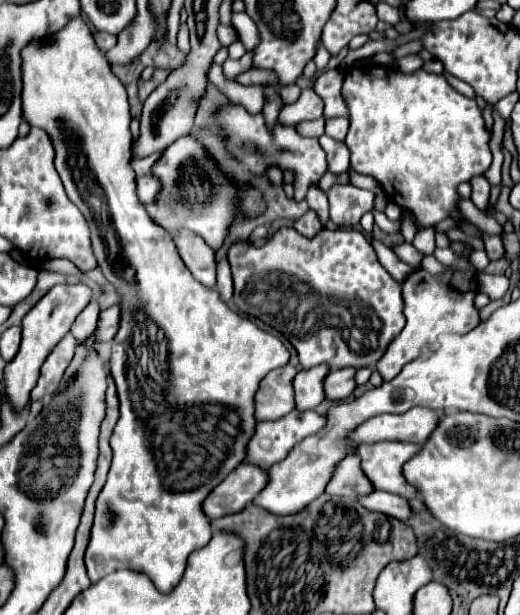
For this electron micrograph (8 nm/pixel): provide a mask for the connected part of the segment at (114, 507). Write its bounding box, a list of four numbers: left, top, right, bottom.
[20,17,290,593]

